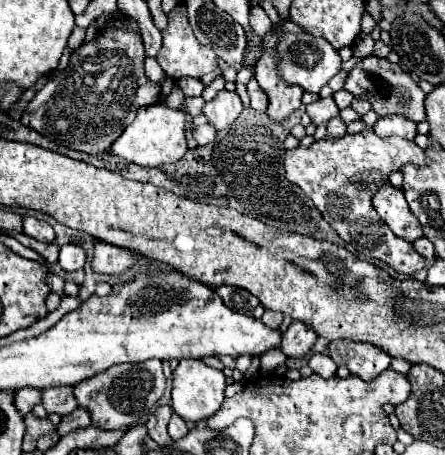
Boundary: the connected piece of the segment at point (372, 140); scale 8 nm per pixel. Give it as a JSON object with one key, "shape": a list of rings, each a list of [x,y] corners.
{"shape":[[[367,130],[367,132],[359,132],[359,134],[345,134],[343,138],[323,138],[323,140],[313,142],[309,148],[299,146],[299,148],[287,150],[285,152],[285,172],[287,172],[287,180],[297,184],[305,192],[305,196],[309,196],[313,200],[313,204],[323,214],[323,218],[333,226],[333,230],[345,242],[349,242],[359,254],[377,258],[377,260],[389,264],[399,274],[413,276],[415,272],[425,268],[425,258],[415,252],[411,242],[397,238],[389,230],[389,226],[381,222],[375,208],[371,206],[371,198],[373,198],[375,190],[383,182],[387,182],[391,172],[401,170],[401,166],[405,166],[405,164],[423,164],[423,160],[425,160],[425,154],[415,142],[407,142],[403,138],[379,138],[377,134],[373,134],[373,130]]]}

